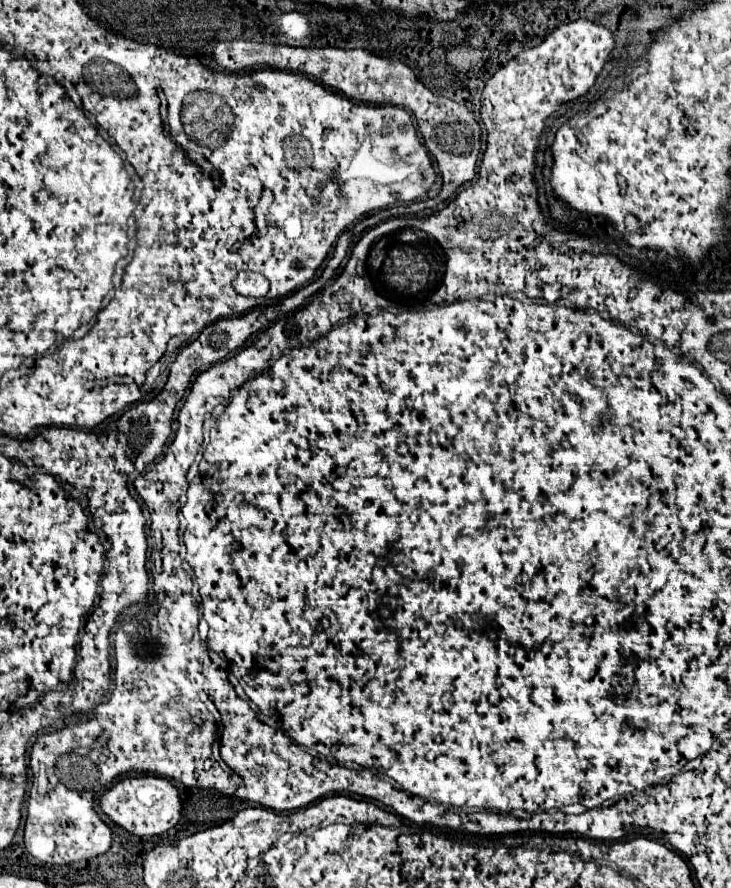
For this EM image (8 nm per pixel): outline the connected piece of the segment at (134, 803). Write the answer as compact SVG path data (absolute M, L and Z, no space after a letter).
M144 775L144 777L124 777L120 783L116 783L112 789L108 789L102 799L102 811L120 827L134 835L160 835L174 827L180 819L180 795L176 787L154 775Z

